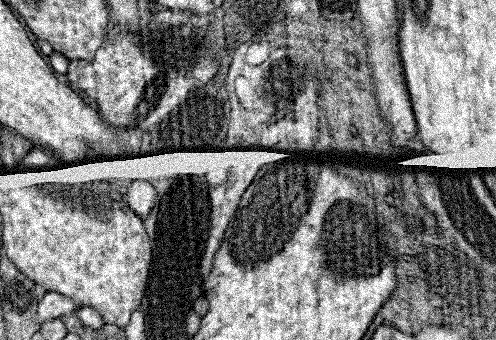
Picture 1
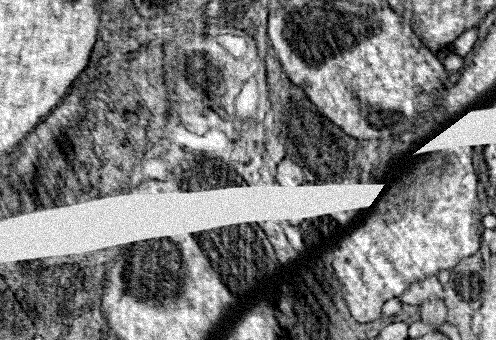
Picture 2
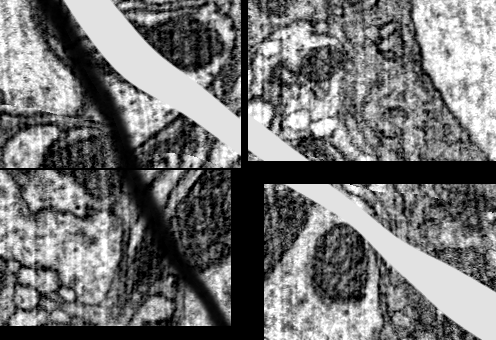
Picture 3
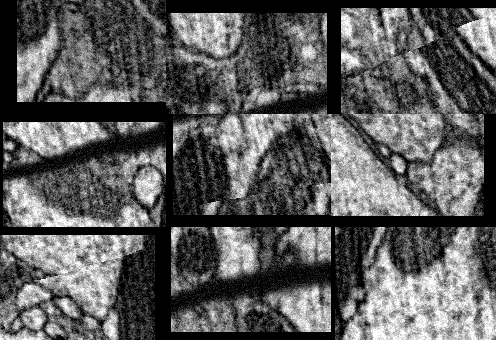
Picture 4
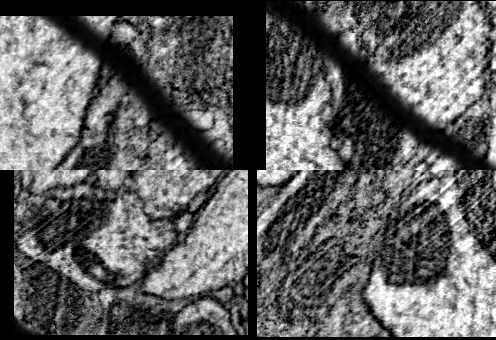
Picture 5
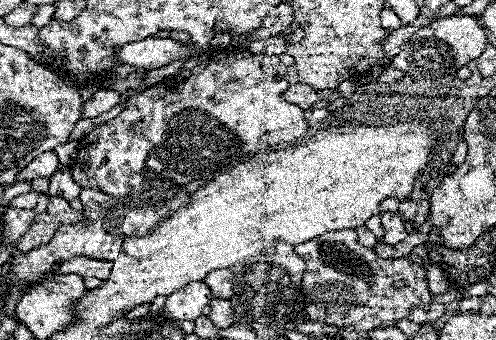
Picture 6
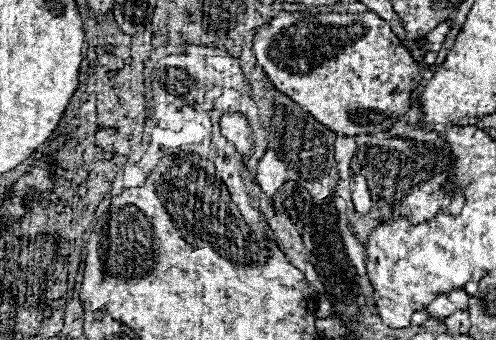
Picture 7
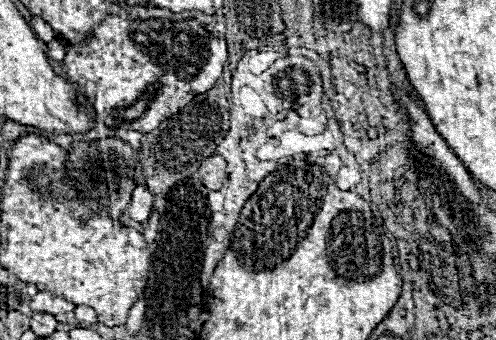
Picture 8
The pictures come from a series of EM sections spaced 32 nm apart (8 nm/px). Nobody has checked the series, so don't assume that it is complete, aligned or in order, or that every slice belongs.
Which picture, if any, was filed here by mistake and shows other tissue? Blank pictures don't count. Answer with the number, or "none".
6

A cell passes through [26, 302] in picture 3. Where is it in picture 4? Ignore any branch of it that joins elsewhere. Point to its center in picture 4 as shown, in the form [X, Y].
[35, 319]

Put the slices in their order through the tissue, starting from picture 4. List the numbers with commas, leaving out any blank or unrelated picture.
4, 1, 5, 8, 2, 7, 3

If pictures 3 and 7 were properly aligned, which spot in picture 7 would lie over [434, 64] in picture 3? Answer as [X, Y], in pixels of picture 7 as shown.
[65, 85]

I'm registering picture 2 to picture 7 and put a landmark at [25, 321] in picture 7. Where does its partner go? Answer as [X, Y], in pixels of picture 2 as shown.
[44, 328]

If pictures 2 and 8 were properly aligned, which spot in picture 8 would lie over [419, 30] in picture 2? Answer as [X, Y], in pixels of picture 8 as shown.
[84, 24]

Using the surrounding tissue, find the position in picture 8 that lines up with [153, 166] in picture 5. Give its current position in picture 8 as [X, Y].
[365, 170]

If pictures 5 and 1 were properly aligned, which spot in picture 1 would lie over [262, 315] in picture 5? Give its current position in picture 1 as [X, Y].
[495, 300]

